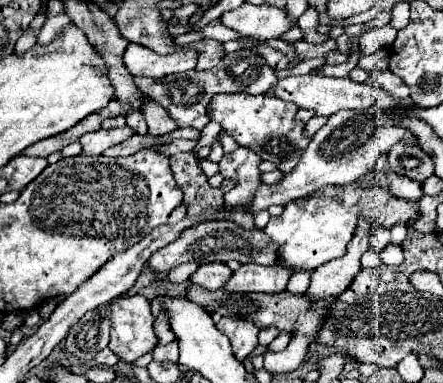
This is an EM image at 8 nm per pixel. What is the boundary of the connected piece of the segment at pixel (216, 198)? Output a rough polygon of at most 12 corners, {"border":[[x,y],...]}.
{"border":[[195,153],[169,165],[189,205],[189,217],[223,207],[223,191],[209,187]]}

